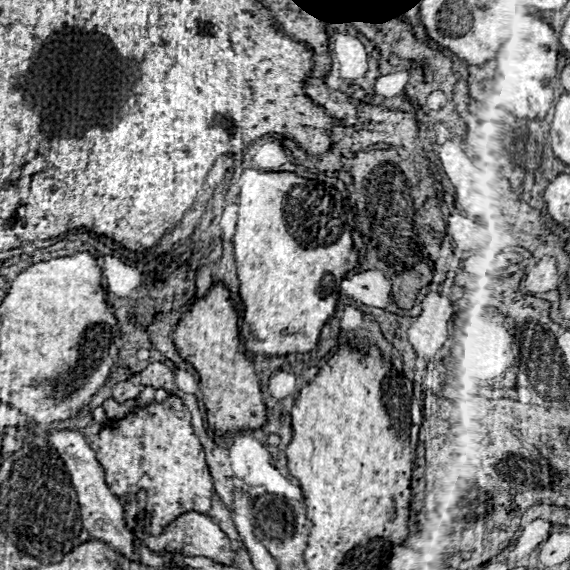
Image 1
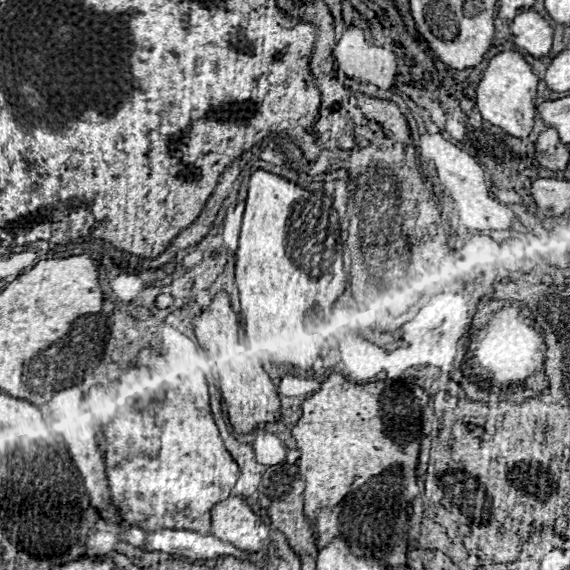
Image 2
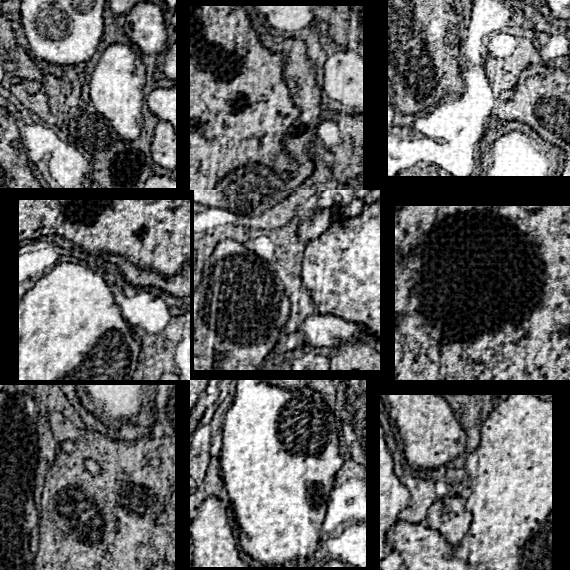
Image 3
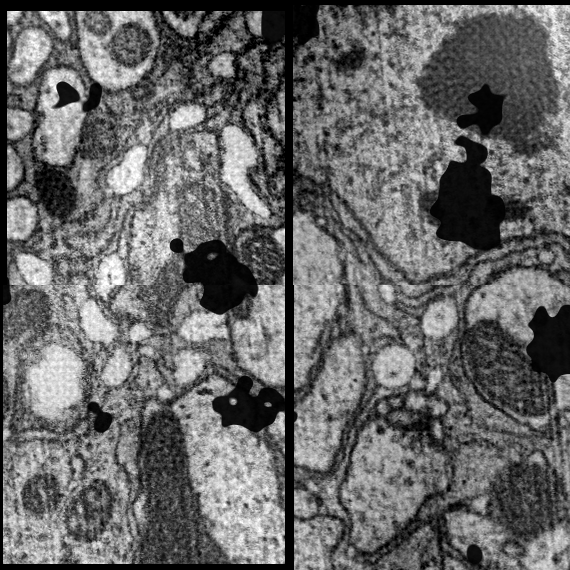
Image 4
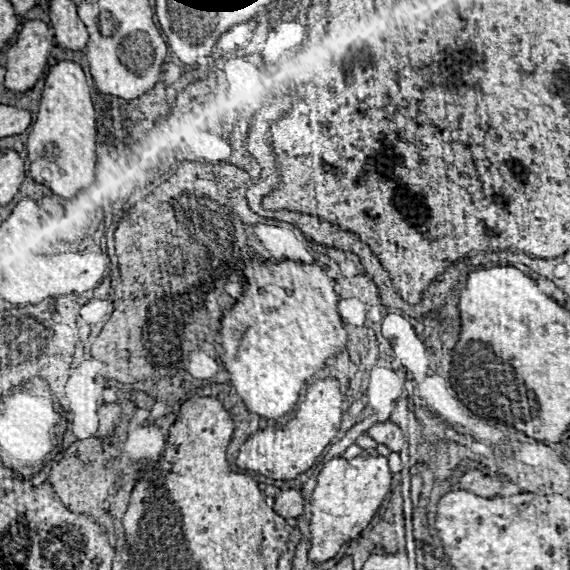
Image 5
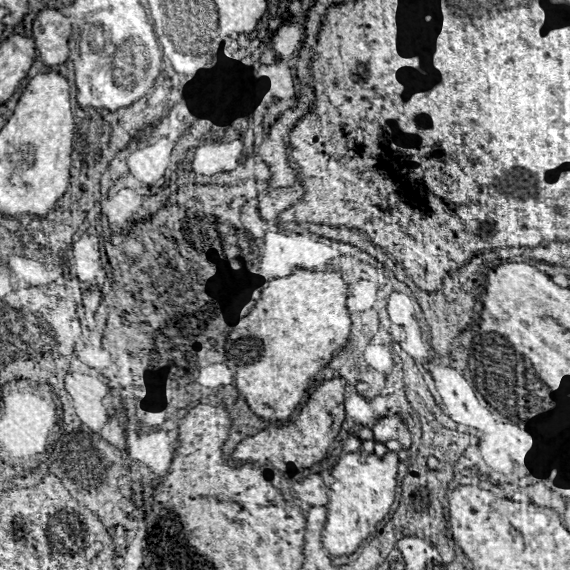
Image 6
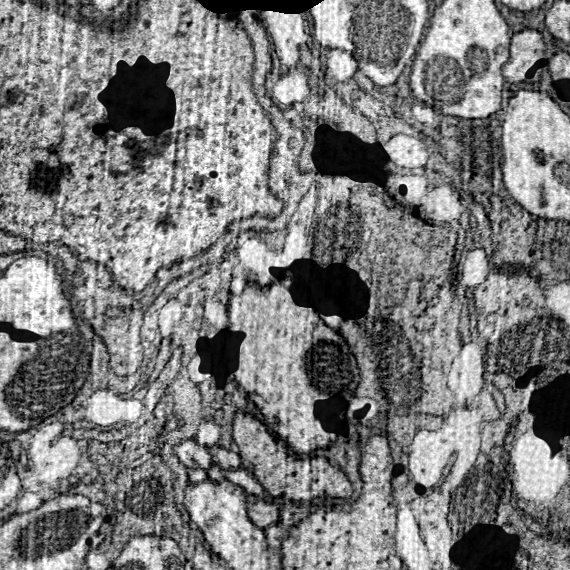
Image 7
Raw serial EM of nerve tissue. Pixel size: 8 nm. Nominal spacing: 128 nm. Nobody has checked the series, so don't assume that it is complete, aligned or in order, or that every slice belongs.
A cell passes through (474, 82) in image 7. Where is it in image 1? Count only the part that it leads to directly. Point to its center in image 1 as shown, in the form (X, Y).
(466, 6)

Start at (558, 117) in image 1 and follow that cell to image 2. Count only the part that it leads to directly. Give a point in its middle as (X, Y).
(551, 153)

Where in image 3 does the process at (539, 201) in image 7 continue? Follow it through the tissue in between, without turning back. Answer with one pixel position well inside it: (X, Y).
(118, 83)

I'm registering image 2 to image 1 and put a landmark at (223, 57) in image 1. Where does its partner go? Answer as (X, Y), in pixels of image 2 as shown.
(246, 35)

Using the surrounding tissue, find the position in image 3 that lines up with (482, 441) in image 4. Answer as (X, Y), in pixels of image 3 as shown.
(289, 240)

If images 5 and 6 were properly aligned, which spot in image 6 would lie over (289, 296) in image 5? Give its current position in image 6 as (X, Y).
(297, 290)

